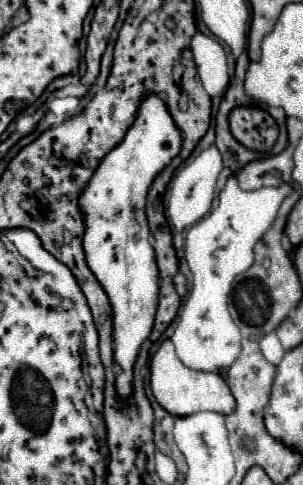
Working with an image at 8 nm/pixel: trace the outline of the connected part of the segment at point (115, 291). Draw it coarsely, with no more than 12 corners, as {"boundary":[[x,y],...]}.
{"boundary":[[158,95],[80,195],[86,261],[114,309],[120,397],[152,331],[144,203],[182,135]]}

